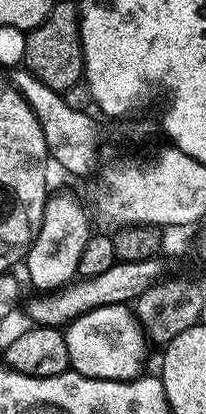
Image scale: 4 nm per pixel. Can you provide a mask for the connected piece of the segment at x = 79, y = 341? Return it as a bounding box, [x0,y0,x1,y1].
[64,304,147,380]

